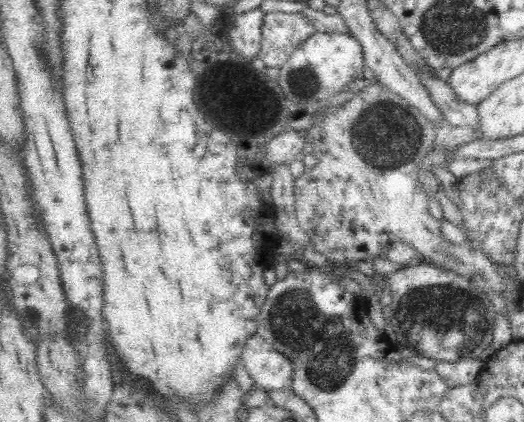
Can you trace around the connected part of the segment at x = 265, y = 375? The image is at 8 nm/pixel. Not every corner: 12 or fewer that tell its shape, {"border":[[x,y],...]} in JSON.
{"border":[[261,336],[240,360],[259,392],[292,390],[294,364]]}

